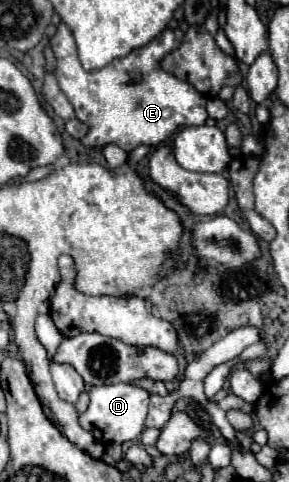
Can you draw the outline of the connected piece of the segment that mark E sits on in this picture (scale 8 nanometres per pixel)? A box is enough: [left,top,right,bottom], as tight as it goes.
[51,23,207,153]

